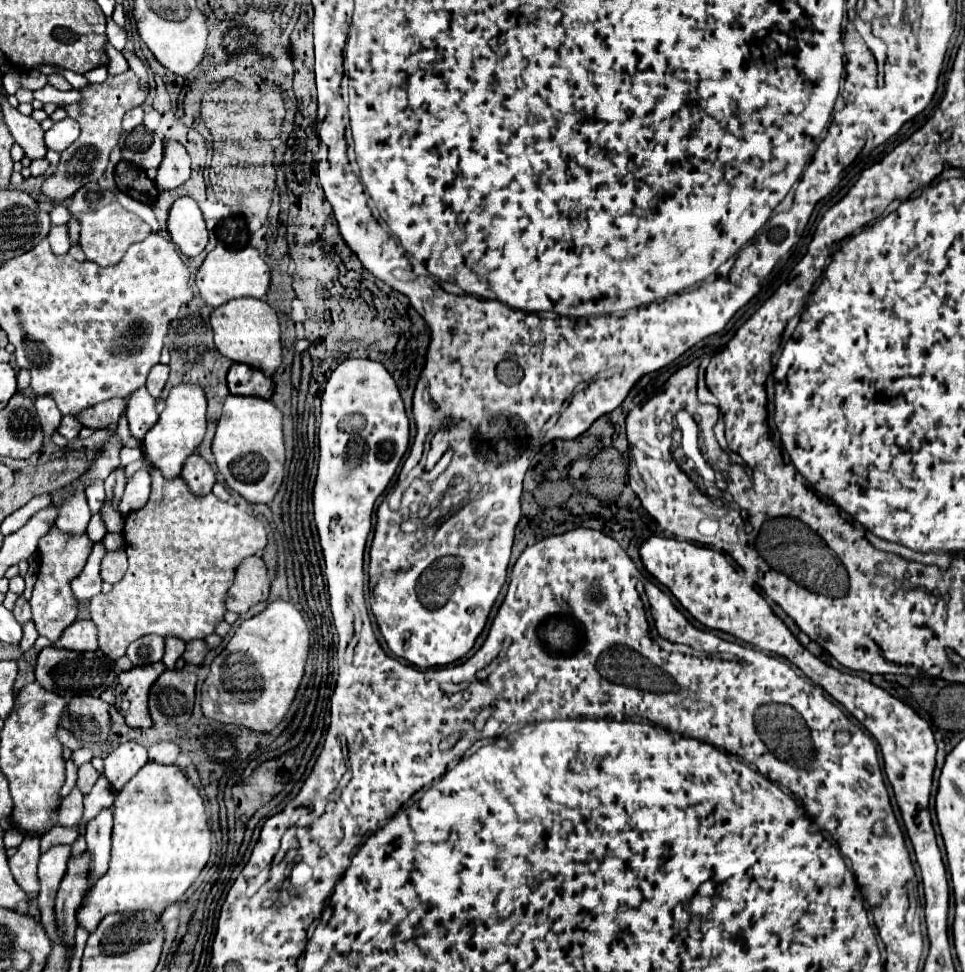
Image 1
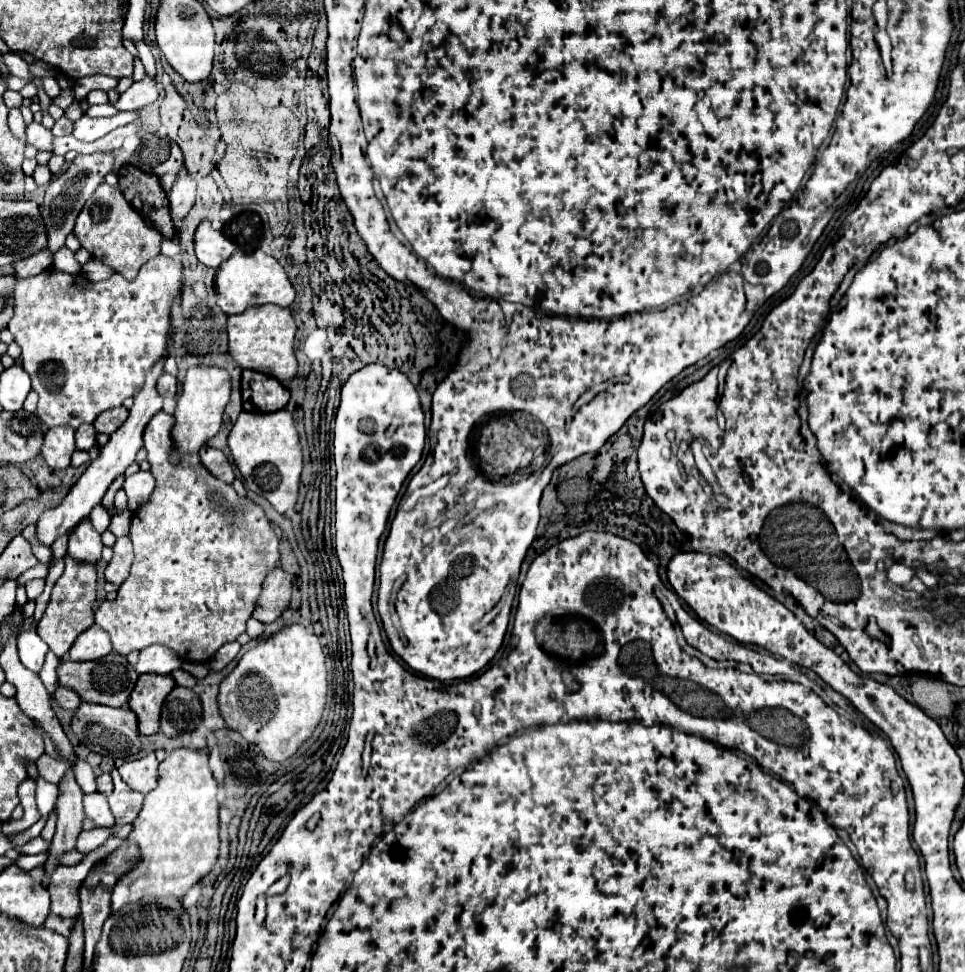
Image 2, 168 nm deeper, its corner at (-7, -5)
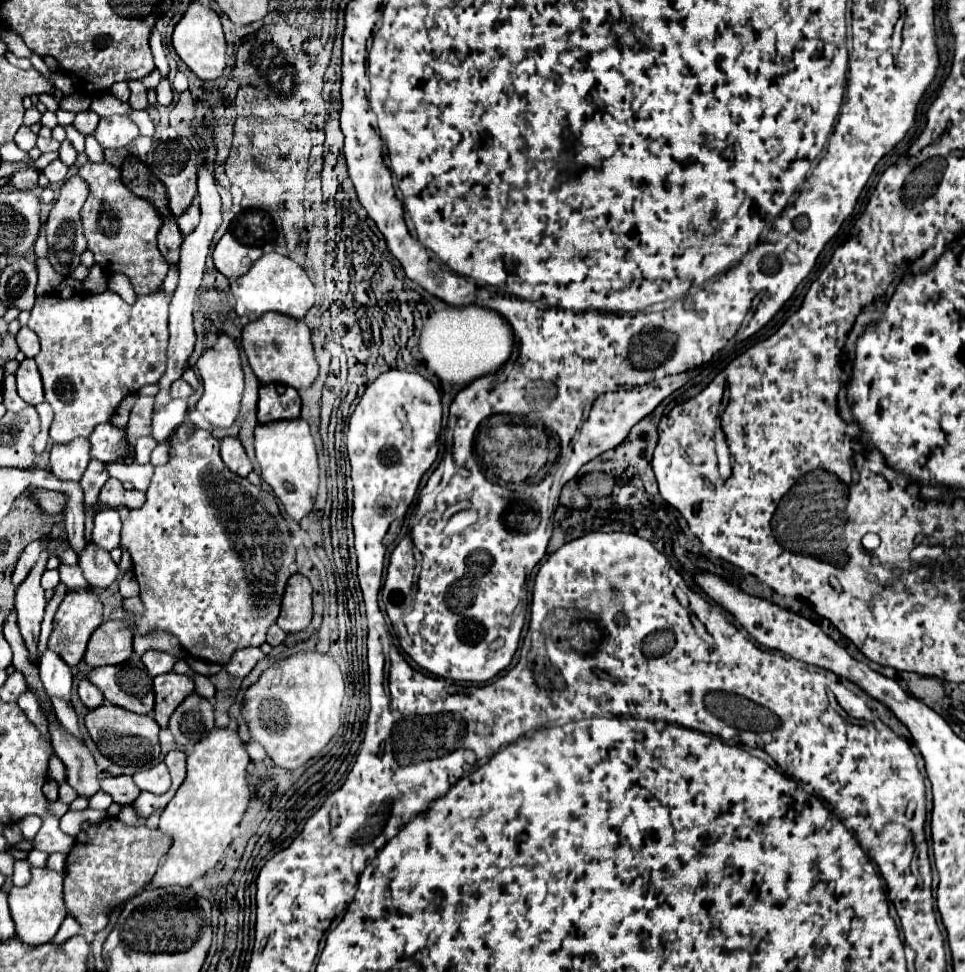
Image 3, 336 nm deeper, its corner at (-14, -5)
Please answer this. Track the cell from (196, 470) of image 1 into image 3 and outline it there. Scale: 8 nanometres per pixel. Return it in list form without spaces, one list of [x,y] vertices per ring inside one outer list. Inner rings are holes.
[[[225,437],[221,441],[221,459],[239,477],[247,477],[249,471],[253,469],[251,461],[247,459],[247,453],[243,451],[243,445],[231,437]]]

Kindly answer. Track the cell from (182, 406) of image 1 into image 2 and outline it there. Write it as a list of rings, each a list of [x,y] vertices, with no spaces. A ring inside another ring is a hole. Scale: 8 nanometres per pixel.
[[[220,367],[188,369],[182,395],[178,397],[178,405],[174,411],[174,417],[176,417],[176,425],[172,429],[172,441],[176,449],[174,459],[184,453],[196,453],[206,445],[210,437],[218,433],[218,429],[222,427],[222,415],[224,415],[224,407],[228,405],[230,391],[232,391],[232,383],[230,383],[230,373],[226,369],[220,369]]]

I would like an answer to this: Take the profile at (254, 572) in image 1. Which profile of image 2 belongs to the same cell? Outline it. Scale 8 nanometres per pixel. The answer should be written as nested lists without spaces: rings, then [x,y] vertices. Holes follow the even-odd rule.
[[[276,567],[264,579],[262,595],[256,603],[252,617],[262,623],[272,623],[288,609],[290,599],[292,599],[292,575]]]

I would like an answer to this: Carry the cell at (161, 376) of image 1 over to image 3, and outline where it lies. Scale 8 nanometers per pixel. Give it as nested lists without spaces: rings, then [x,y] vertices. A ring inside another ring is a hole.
[[[177,379],[177,381],[171,385],[171,395],[173,395],[173,397],[185,397],[185,399],[187,399],[187,397],[191,395],[191,391],[193,391],[191,385],[185,383],[183,379]]]

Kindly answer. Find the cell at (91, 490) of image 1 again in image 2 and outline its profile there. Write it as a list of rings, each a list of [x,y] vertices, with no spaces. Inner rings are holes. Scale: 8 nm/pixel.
[[[96,505],[96,507],[92,509],[90,521],[92,521],[94,529],[96,529],[96,531],[102,535],[102,533],[108,529],[108,525],[110,525],[110,515],[106,513],[106,509],[104,509],[102,505]]]

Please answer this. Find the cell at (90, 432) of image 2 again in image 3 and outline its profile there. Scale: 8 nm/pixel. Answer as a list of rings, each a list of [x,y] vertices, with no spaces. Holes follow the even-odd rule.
[[[111,423],[95,427],[95,431],[89,437],[89,443],[91,443],[91,455],[101,463],[117,461],[119,457],[125,457],[129,451],[129,439],[125,431],[115,429]]]

